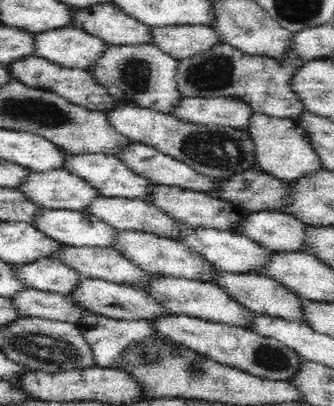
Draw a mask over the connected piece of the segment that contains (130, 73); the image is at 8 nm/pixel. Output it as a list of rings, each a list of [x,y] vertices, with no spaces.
[[[137,44],[137,45],[110,45],[96,59],[96,62],[85,69],[92,75],[92,78],[102,85],[109,95],[115,99],[123,101],[130,106],[139,106],[163,114],[173,113],[176,103],[182,98],[176,86],[176,71],[178,60],[171,57],[168,53],[161,51],[156,45]]]

